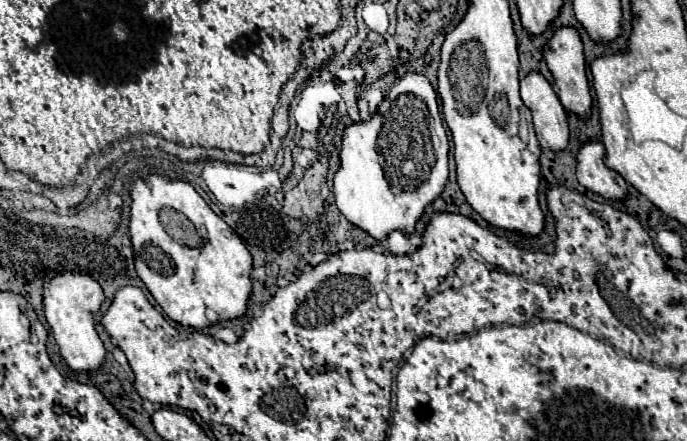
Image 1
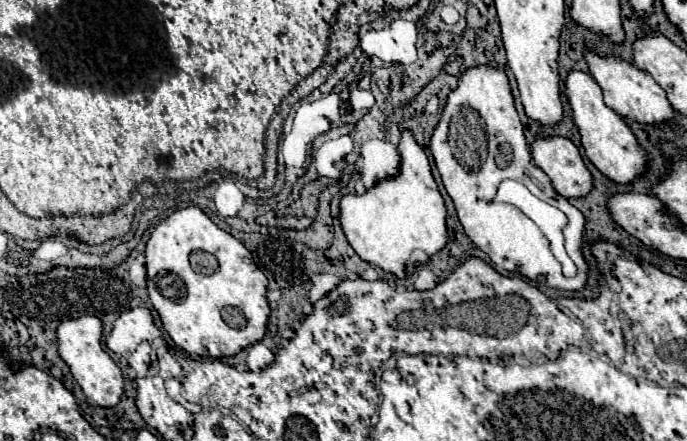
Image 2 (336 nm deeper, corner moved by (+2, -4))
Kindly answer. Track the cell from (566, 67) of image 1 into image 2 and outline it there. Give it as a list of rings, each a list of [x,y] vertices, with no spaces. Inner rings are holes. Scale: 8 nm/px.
[[[573,70],[569,72],[565,86],[585,154],[595,164],[595,168],[617,184],[631,184],[641,178],[647,172],[647,152],[639,146],[635,134],[629,130],[623,118],[605,106],[601,88],[595,84],[595,80],[585,72]]]

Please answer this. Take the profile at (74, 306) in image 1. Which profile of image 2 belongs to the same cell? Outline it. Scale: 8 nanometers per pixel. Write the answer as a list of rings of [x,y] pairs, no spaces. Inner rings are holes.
[[[81,316],[77,320],[67,320],[67,322],[61,322],[57,328],[59,354],[69,366],[83,394],[87,396],[87,402],[91,406],[113,408],[119,404],[123,396],[123,374],[119,366],[113,362],[113,358],[101,348],[101,336],[103,336],[101,320],[95,316]]]

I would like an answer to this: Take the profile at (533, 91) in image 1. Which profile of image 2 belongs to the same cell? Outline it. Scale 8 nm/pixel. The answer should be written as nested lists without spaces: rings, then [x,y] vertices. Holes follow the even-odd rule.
[[[561,136],[537,138],[531,152],[535,164],[551,178],[553,188],[563,198],[583,198],[593,190],[593,176],[571,140]]]

